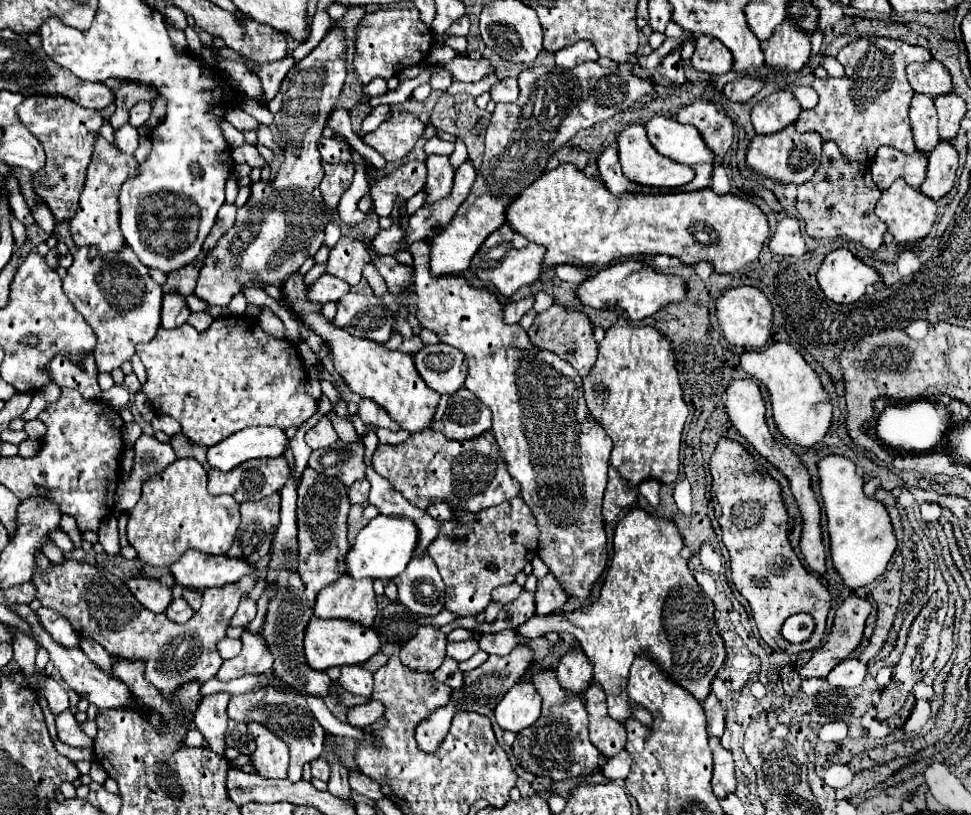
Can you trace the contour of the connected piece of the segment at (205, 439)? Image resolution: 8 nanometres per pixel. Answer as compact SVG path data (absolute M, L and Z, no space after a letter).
M220 317L204 331L196 331L188 323L176 329L158 329L150 343L136 345L136 355L146 367L148 381L142 391L150 399L154 411L180 421L182 433L190 441L206 447L212 447L232 433L254 425L288 429L292 425L304 423L316 411L316 401L304 391L306 371L296 345L288 339L272 337L256 323L236 323L232 319Z

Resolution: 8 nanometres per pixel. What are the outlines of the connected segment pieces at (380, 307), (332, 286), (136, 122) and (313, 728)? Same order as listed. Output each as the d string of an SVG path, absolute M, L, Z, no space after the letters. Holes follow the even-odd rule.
M352 291L338 301L338 313L334 317L334 323L348 329L350 335L366 337L382 345L392 337L392 321L394 315L382 299Z
M322 275L312 287L310 287L310 295L308 299L314 303L328 303L328 301L338 301L344 293L350 291L350 285L338 277L332 275Z
M140 101L140 103L136 103L132 109L130 109L130 123L134 125L134 127L140 127L140 125L144 125L144 121L150 117L150 103L148 101Z
M252 689L252 693L240 693L240 695L231 697L227 715L230 719L246 724L256 721L256 723L264 725L266 729L272 729L272 733L276 733L276 737L286 741L286 745L290 749L290 769L288 769L290 781L300 781L302 765L320 757L324 751L326 731L322 729L318 719L310 713L308 703L304 701L304 697L300 697L300 693L276 693L276 689ZM234 701L243 701L244 711L242 711L242 707L237 707L237 704L242 703Z

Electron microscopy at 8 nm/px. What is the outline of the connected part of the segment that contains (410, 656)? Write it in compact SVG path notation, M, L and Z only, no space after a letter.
M422 625L418 633L402 645L400 661L418 673L434 673L446 657L446 635L436 625Z

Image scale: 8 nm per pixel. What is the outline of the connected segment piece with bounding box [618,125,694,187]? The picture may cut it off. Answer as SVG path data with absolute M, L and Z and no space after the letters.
M630 125L626 127L618 137L618 151L620 151L620 163L622 171L630 181L648 185L648 187L682 187L688 181L692 181L692 169L686 165L680 165L678 161L672 161L670 157L662 157L662 153L656 153L652 143L648 141L648 135L644 133L644 125Z

